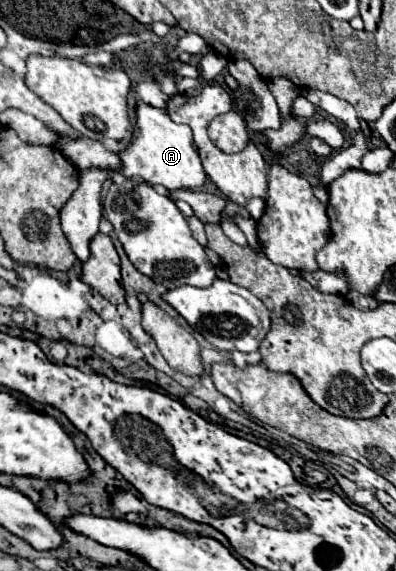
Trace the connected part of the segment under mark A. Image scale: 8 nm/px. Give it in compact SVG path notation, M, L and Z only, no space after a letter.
M143 102L137 104L137 132L121 154L121 172L131 180L145 180L153 186L161 184L169 190L201 188L209 178L203 170L195 140L187 124L177 124L169 118L165 108L151 108Z

